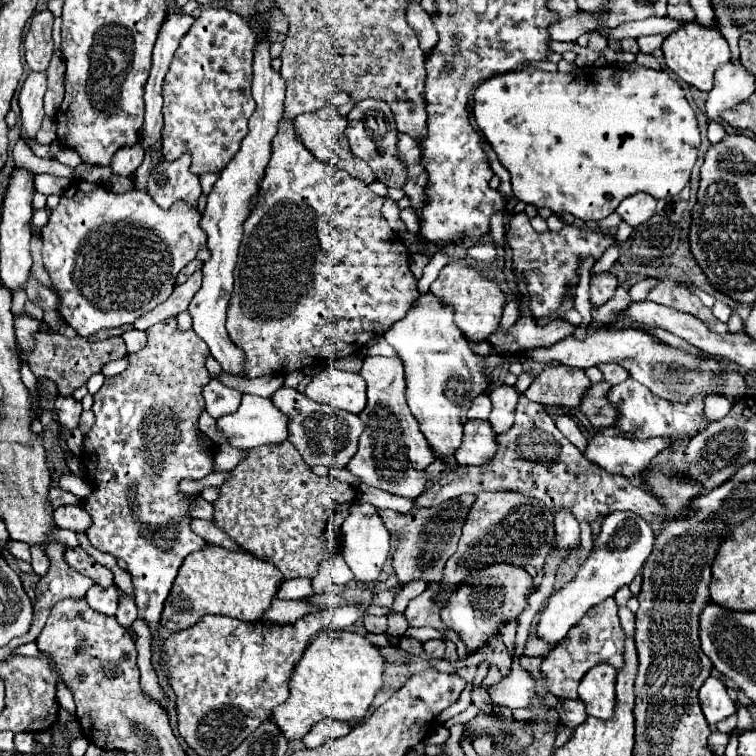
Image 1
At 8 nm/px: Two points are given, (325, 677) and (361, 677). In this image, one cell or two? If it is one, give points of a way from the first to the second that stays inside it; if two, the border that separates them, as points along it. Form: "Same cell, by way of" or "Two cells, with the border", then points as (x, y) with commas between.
Same cell, by way of (343, 676)

